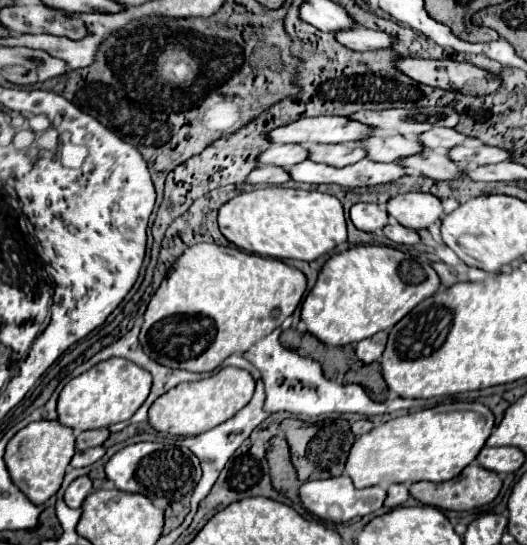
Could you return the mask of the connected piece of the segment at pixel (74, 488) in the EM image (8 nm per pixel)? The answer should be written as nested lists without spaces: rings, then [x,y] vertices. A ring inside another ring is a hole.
[[[82,476],[82,478],[76,478],[76,480],[68,486],[68,490],[66,490],[66,494],[64,494],[64,500],[66,500],[66,504],[68,504],[70,508],[80,508],[80,506],[84,504],[84,498],[86,498],[90,492],[92,492],[92,480],[90,480],[90,476]]]

